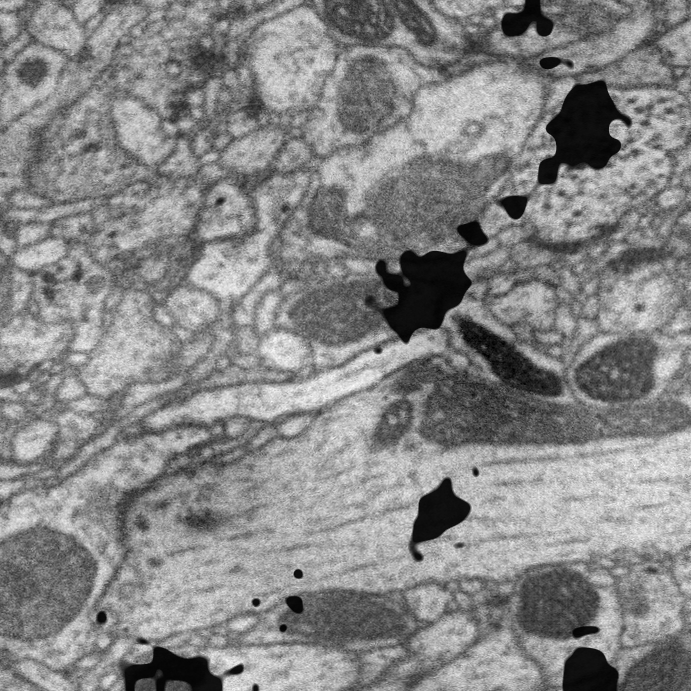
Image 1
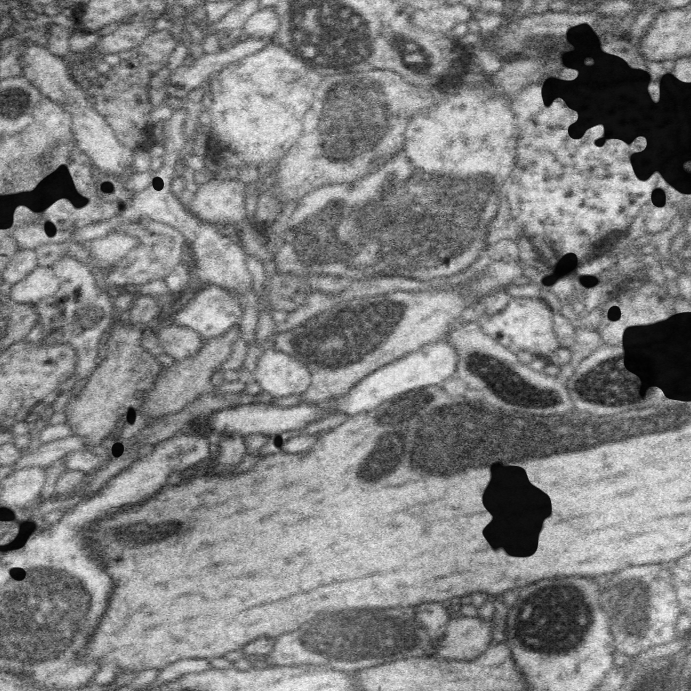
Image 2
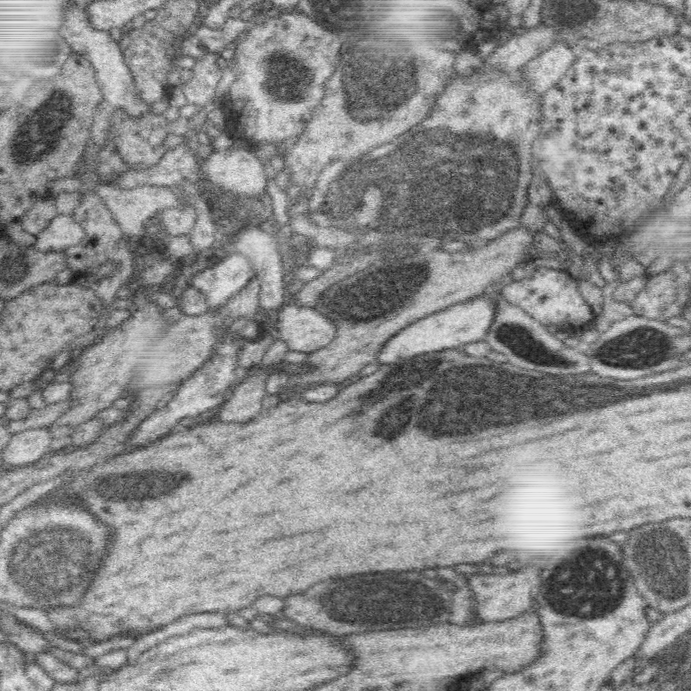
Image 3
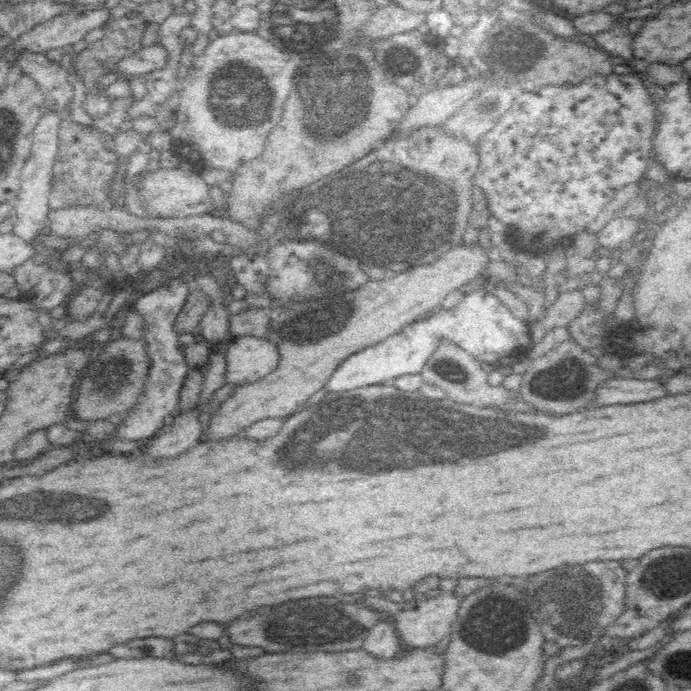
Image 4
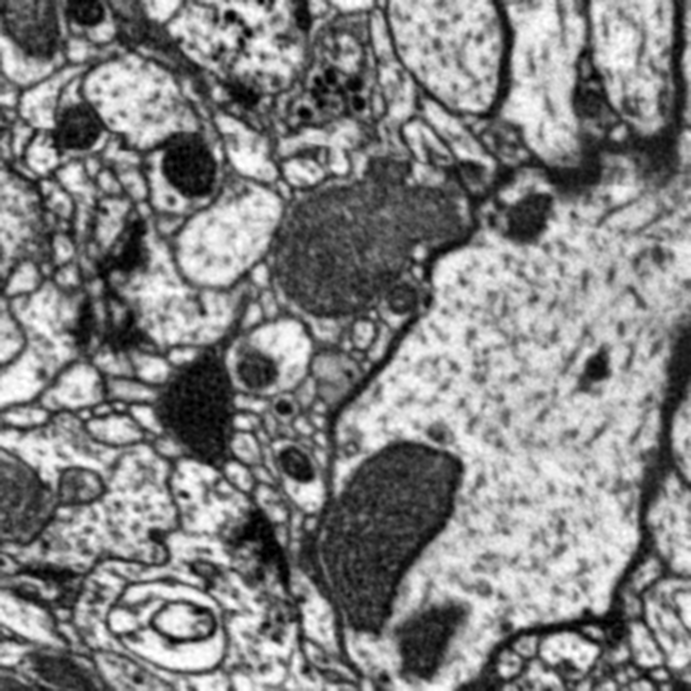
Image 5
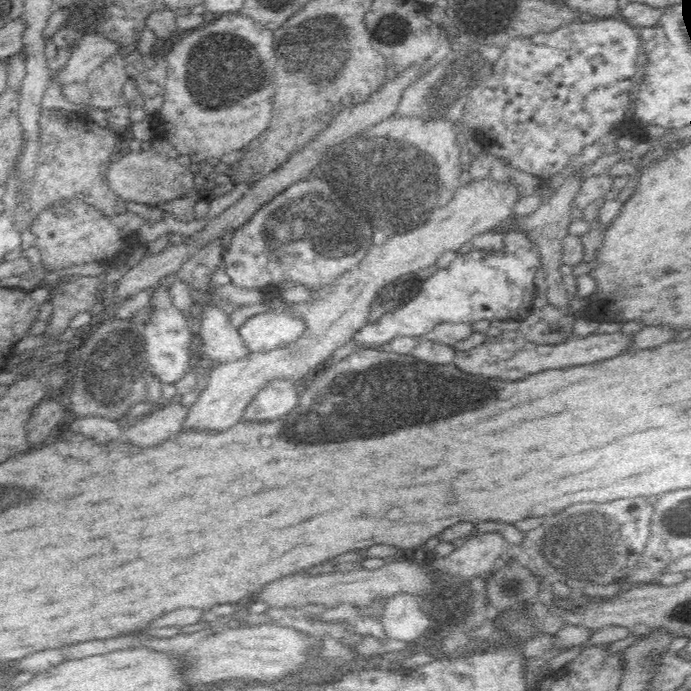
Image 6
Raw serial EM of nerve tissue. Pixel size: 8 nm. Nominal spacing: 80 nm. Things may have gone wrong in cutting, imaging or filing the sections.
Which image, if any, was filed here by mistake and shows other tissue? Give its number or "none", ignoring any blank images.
5

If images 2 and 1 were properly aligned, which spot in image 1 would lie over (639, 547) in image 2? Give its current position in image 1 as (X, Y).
(638, 542)

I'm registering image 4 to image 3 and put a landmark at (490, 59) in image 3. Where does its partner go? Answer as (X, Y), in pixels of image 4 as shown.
(441, 96)

